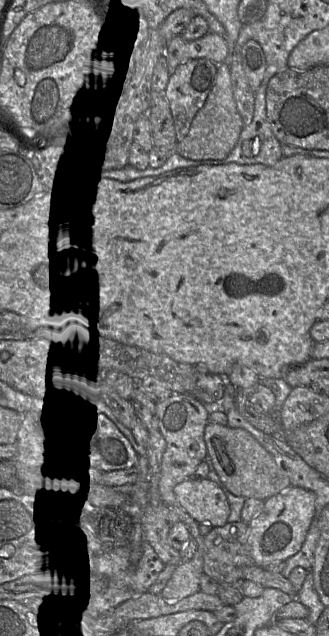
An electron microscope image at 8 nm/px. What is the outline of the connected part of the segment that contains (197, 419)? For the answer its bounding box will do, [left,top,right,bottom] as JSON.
[154,393,209,506]

